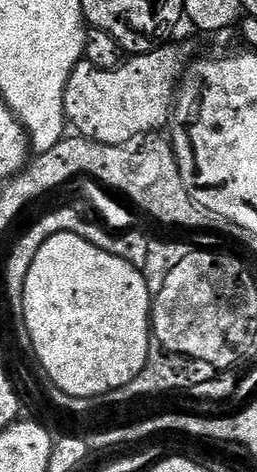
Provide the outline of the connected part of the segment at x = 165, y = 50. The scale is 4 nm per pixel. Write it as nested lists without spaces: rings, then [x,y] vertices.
[[[170,43],[156,46],[151,52],[131,55],[112,70],[100,70],[91,64],[79,62],[66,87],[69,127],[88,140],[129,145],[153,133],[150,132],[153,128],[164,127],[166,120],[168,124],[176,99],[176,85],[188,64],[185,50]]]

